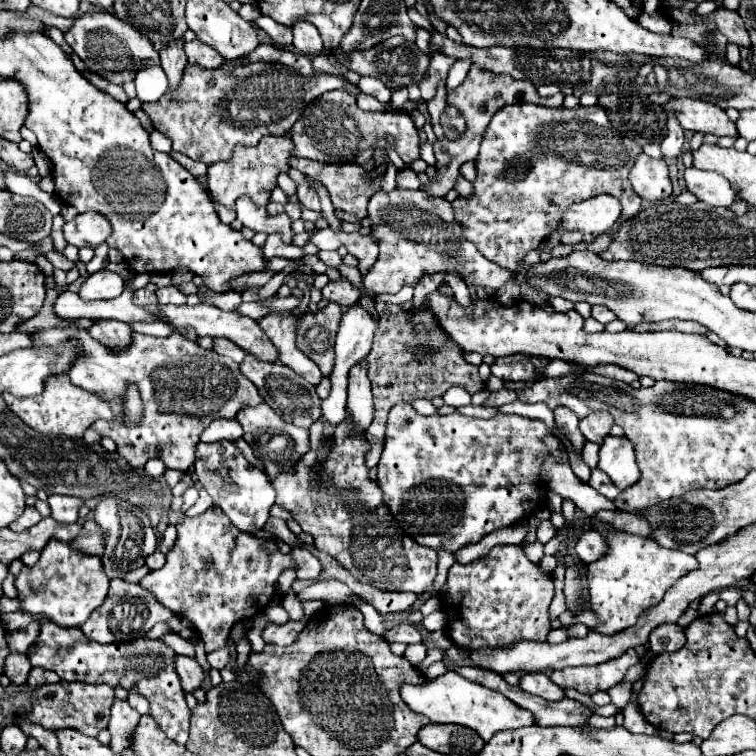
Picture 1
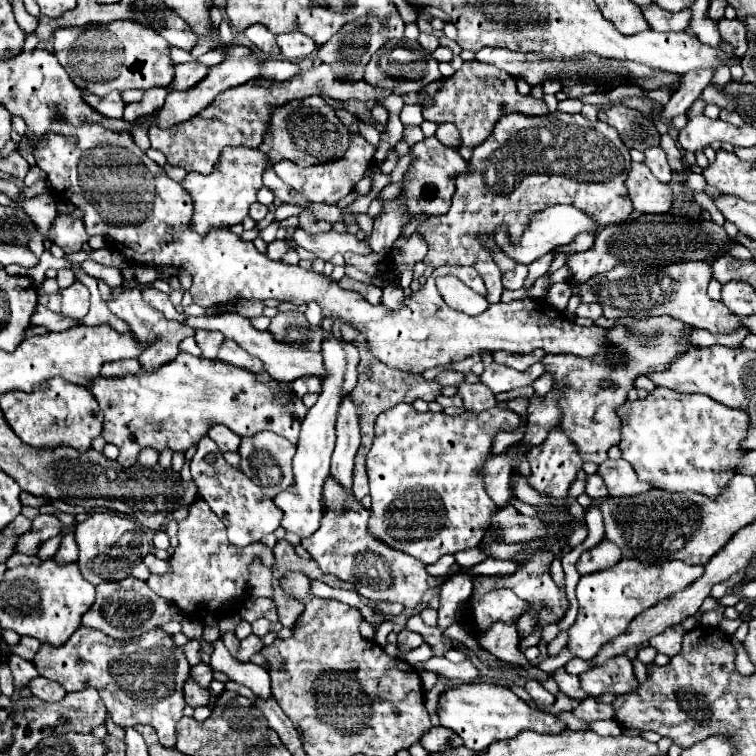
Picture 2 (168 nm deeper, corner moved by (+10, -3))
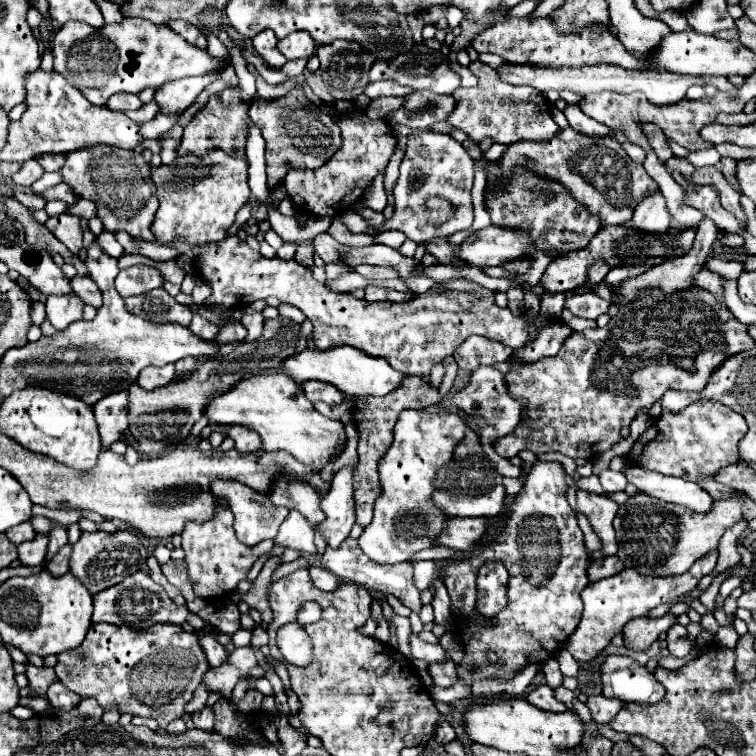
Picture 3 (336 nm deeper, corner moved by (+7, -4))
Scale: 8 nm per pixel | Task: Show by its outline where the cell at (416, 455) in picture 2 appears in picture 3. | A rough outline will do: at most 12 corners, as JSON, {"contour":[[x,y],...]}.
{"contour":[[404,411],[380,459],[382,495],[358,539],[376,563],[432,547],[446,515],[436,469],[466,425]]}

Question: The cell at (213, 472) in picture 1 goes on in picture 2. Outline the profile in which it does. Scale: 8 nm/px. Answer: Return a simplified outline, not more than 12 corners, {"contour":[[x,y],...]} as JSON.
{"contour":[[203,436],[199,496],[237,546],[275,532],[283,512]]}

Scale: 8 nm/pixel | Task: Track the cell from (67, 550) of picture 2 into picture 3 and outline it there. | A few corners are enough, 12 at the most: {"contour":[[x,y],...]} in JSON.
{"contour":[[64,545],[46,565],[54,577],[68,573],[72,545]]}

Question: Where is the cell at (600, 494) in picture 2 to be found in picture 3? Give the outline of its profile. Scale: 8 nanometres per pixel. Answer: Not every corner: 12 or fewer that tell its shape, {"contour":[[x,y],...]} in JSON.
{"contour":[[610,469],[598,475],[604,493],[626,489],[624,473]]}

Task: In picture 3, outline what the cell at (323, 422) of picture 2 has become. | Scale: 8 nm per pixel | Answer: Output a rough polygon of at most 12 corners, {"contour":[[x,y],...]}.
{"contour":[[298,511],[280,525],[274,543],[316,553],[314,527]]}

